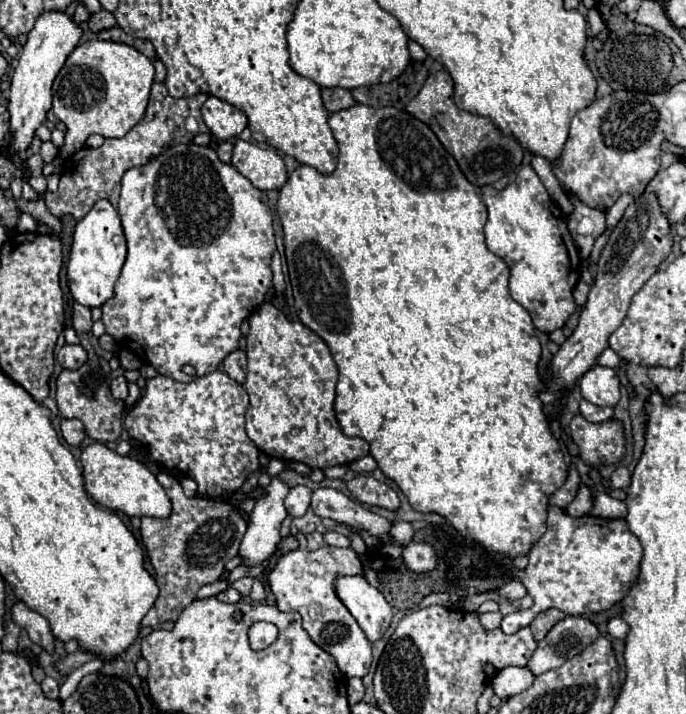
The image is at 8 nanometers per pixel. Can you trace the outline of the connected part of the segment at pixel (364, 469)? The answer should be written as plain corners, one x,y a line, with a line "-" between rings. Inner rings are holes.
366,455
366,457
358,459
358,461
352,461
348,467
354,473
368,473
368,471
374,471
376,469
376,461
370,455

